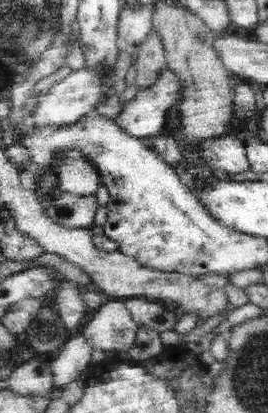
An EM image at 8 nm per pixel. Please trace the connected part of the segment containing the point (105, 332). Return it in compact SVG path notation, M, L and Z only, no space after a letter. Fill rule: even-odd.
M122 300L106 302L85 319L81 333L95 349L124 352L134 348L138 325Z

